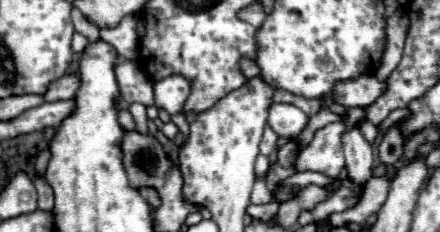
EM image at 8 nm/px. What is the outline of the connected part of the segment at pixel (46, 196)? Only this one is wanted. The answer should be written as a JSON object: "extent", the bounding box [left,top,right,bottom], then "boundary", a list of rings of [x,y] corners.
{"extent":[35,176,55,212],"boundary":[[[45,176],[35,178],[35,188],[37,188],[37,194],[39,194],[39,208],[43,212],[51,212],[55,200],[53,200],[53,188],[49,188]]]}

